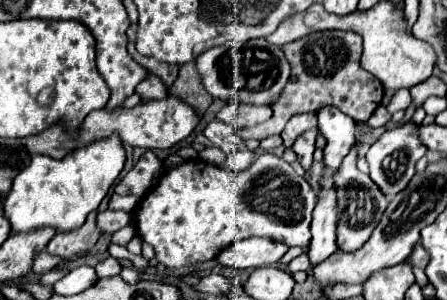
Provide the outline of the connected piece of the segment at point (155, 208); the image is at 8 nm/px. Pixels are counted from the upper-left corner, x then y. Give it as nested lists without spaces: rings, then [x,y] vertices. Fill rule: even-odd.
[[[263,153],[241,175],[201,159],[185,161],[159,179],[159,185],[139,201],[133,215],[141,237],[155,249],[159,263],[177,269],[213,259],[233,241],[255,235],[307,251],[315,201],[315,191],[305,177],[299,177],[281,157]]]

